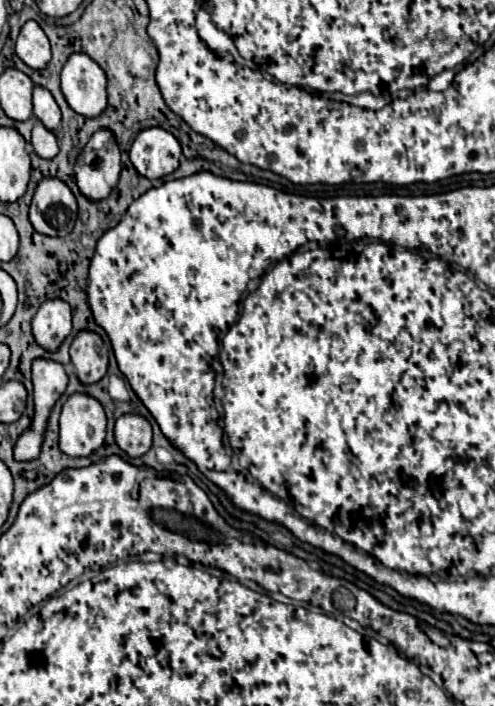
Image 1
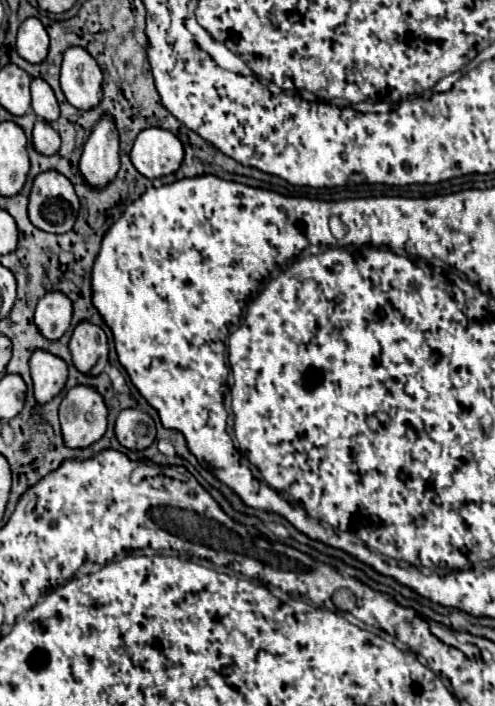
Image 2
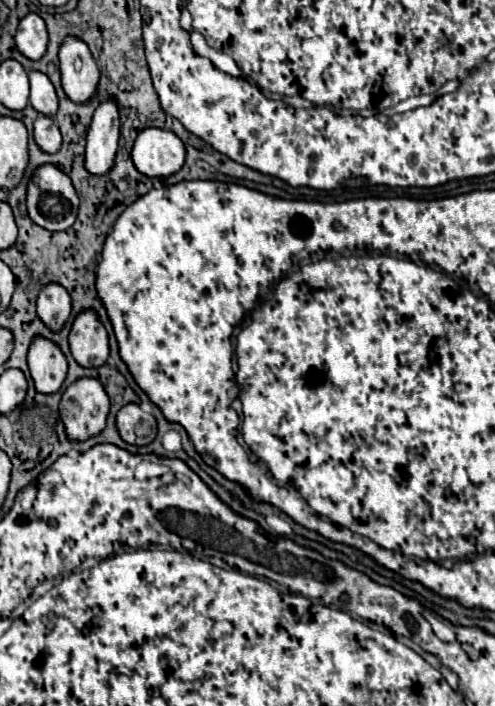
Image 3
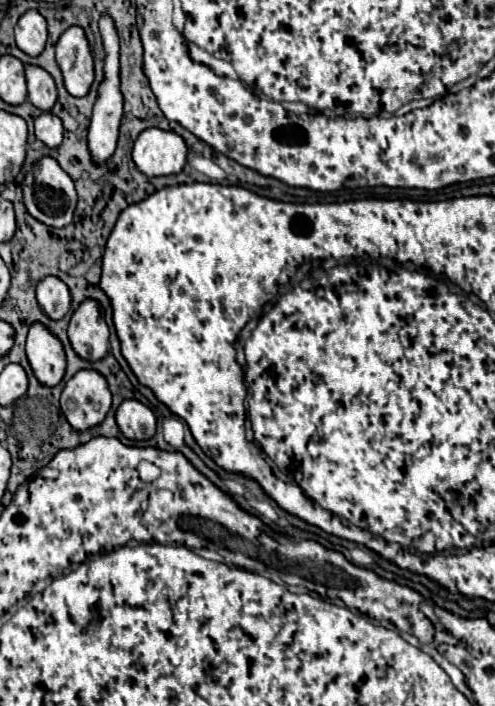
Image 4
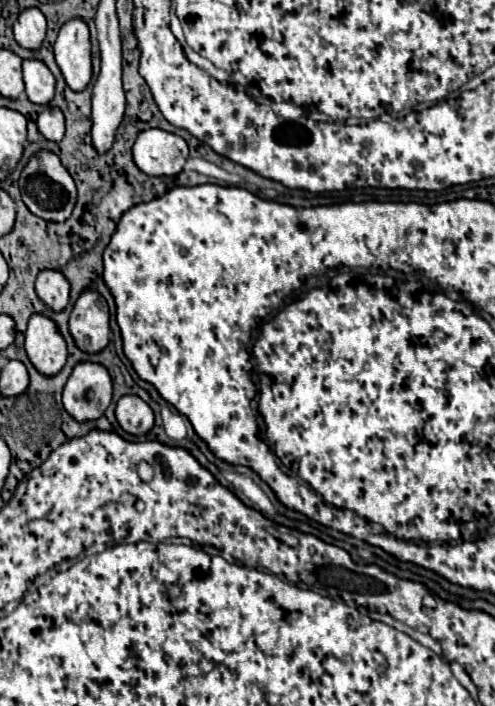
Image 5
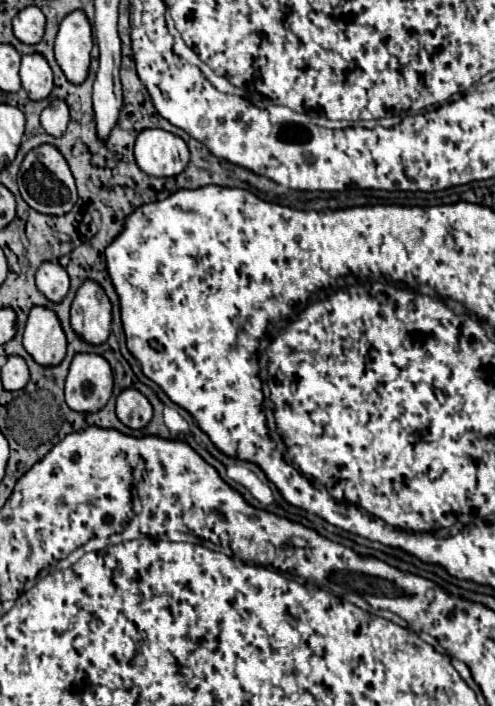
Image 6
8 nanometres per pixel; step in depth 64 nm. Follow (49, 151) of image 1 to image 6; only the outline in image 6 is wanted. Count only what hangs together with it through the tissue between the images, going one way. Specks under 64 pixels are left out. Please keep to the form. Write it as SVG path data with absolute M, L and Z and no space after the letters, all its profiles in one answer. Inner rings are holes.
M52 100L52 104L44 108L40 114L42 130L54 138L60 138L64 134L68 120L70 116L68 116L68 106L64 104L64 100Z

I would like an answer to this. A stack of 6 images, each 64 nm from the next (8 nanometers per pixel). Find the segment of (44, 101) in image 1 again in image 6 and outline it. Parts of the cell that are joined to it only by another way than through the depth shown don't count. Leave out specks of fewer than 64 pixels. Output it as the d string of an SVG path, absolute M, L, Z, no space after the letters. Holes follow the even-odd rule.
M40 54L22 56L20 78L22 78L22 88L28 92L30 100L46 100L54 88L52 70L44 60L44 56Z

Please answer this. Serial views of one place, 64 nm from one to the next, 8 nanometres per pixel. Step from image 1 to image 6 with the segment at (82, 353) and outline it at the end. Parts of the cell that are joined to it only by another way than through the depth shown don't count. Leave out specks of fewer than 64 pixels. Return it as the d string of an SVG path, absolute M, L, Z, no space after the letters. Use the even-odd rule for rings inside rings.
M86 280L72 302L70 310L70 326L72 330L88 344L100 346L110 336L110 318L112 318L112 306L104 290L92 282Z

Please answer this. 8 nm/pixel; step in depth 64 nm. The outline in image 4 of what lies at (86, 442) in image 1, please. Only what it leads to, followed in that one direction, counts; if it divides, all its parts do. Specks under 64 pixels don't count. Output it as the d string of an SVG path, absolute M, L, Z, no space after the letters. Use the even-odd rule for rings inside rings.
M80 370L72 380L68 380L60 398L64 418L78 432L102 424L110 404L112 396L106 378L92 370Z

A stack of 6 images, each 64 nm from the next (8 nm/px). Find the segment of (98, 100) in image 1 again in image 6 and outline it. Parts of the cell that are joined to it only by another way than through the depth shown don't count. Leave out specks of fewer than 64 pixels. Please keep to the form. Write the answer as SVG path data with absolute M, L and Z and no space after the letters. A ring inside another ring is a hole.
M84 12L68 14L58 30L54 54L68 82L82 84L88 78L92 50L92 32Z

